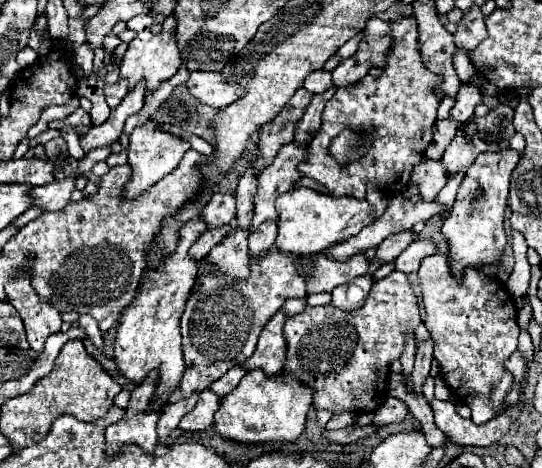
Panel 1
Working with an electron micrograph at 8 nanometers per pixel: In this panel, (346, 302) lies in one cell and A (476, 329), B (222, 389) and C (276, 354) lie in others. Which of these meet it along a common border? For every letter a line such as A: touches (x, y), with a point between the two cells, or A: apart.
A: apart
B: apart
C: apart

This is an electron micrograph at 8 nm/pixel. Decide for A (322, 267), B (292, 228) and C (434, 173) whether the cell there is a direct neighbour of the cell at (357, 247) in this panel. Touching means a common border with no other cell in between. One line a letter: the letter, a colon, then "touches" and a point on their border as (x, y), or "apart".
A: touches (337, 260)
B: touches (348, 237)
C: touches (425, 200)

